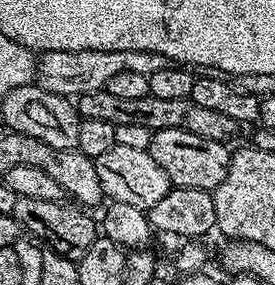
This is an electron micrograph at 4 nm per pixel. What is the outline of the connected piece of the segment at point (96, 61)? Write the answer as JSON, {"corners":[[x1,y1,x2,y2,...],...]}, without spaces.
{"corners":[[48,51,37,58,36,84,44,91,77,99,83,93,105,89,108,79,119,71,136,71,139,75,150,77,167,63,159,53,148,51]]}

